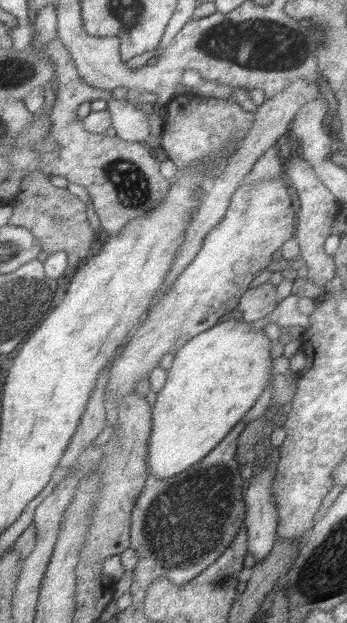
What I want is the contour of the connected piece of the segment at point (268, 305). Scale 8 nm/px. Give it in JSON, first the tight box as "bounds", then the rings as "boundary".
{"bounds":[238,281,278,323],"boundary":[[[270,281],[248,289],[246,293],[242,293],[242,297],[238,299],[238,311],[242,311],[242,319],[246,323],[256,323],[258,319],[264,319],[268,313],[272,313],[278,305],[278,297],[276,297],[276,285],[270,285]]]}

